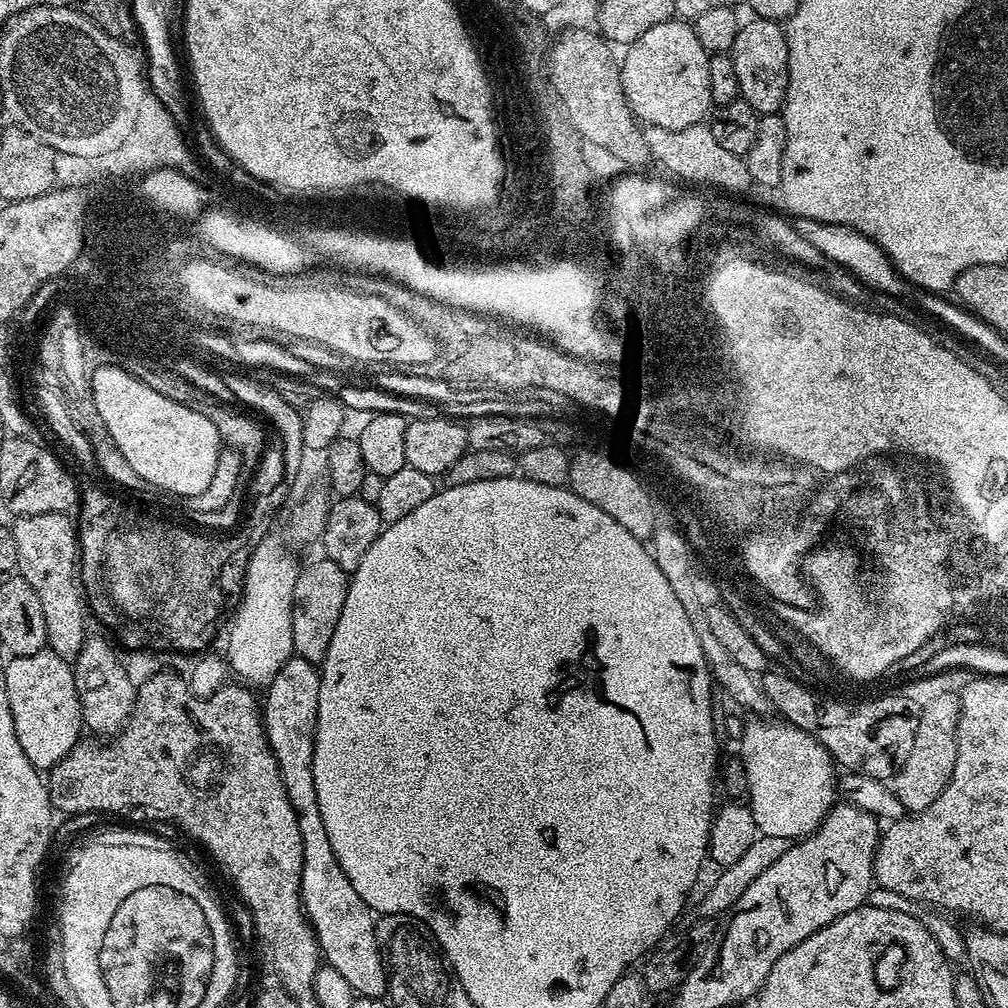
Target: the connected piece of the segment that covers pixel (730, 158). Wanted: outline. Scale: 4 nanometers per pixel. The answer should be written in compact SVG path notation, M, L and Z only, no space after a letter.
M701 122L694 126L686 126L682 130L666 130L651 126L643 129L644 145L648 147L649 157L657 160L665 173L687 182L689 185L708 185L717 188L721 193L744 192L748 187L753 187L750 170L747 169L745 157L730 154L714 138L711 127Z

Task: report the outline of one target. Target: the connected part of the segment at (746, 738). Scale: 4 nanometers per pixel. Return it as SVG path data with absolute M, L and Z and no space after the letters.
M756 718L753 724L744 728L744 733L738 736L740 753L738 759L744 764L746 779L749 782L747 803L754 814L754 822L759 835L778 835L780 838L795 841L816 830L824 820L824 815L837 803L836 772L837 765L827 750L816 741L811 732L804 732L801 728L785 722L783 719Z

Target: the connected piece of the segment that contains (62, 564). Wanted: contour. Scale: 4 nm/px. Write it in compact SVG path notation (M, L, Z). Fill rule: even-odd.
M66 512L54 514L34 514L21 516L11 525L14 543L18 546L18 574L38 594L38 602L42 602L42 614L46 617L46 634L48 635L47 651L58 654L58 658L75 662L82 650L84 641L88 639L89 629L84 629L84 612L86 601L78 583L78 528L73 517Z

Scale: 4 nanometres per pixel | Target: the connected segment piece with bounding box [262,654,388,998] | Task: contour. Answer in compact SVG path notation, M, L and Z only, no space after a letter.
M293 654L293 656L284 663L278 670L278 674L266 686L268 692L262 696L262 715L264 717L264 732L267 734L268 745L274 754L274 758L280 767L282 774L282 782L286 786L286 794L290 798L290 806L294 806L296 811L296 825L302 834L302 878L300 879L300 901L304 903L304 912L308 916L308 920L312 924L312 929L316 935L316 941L320 944L320 955L323 963L334 966L334 970L338 970L338 974L342 974L342 978L346 978L346 982L350 982L353 992L360 996L383 997L388 991L388 975L384 969L384 959L380 953L378 946L378 938L376 937L377 917L372 909L366 906L366 902L362 902L362 898L358 898L358 890L354 890L354 886L350 886L350 878L346 878L346 874L342 870L342 866L338 862L338 858L334 858L334 846L330 846L330 838L326 838L326 826L322 823L322 810L318 810L318 794L314 790L314 742L316 741L316 723L318 722L318 690L320 689L320 668L317 665L306 662L306 658Z

